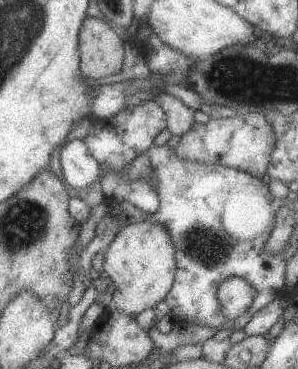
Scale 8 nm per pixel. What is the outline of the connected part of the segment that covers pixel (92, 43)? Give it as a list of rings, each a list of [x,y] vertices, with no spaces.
[[[89,16],[80,33],[81,69],[85,77],[100,79],[124,67],[124,41],[114,26]]]

